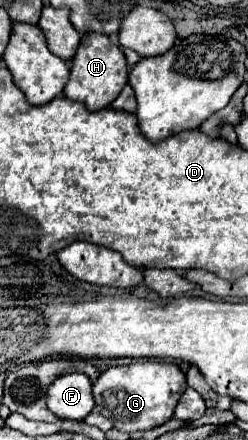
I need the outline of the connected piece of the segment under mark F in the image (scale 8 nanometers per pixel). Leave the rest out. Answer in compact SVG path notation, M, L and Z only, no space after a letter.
M70 372L58 376L46 392L46 406L60 418L84 420L92 408L92 382L82 372Z

